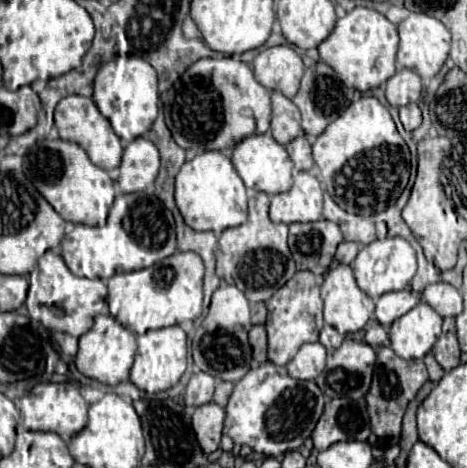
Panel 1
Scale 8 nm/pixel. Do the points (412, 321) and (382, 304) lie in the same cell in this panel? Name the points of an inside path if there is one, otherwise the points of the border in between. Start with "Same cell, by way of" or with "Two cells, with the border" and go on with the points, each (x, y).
Two cells, with the border (387, 328), (390, 328), (397, 318), (401, 318), (403, 314), (407, 314), (409, 310), (415, 308), (419, 302)

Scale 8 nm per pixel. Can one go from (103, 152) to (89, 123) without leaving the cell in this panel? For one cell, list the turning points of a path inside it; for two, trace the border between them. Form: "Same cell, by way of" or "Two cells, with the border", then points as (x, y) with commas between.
Same cell, by way of (94, 138)

